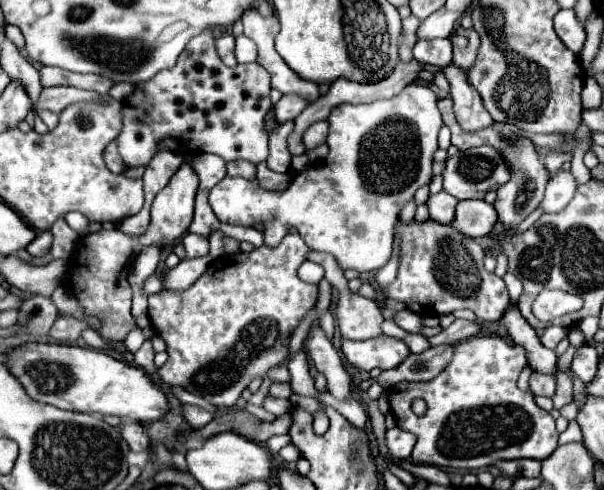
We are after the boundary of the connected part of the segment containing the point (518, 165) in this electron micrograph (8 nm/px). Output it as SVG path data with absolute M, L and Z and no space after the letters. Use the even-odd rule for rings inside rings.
M451 97L447 99L439 99L439 111L443 115L443 123L451 129L451 143L455 147L459 147L459 151L463 149L471 149L471 147L479 147L479 145L489 145L495 147L503 159L507 159L507 165L511 167L511 179L509 183L505 183L503 187L497 189L497 201L495 201L495 209L499 211L499 221L505 225L505 229L517 229L517 225L539 207L543 193L545 193L545 185L549 183L549 175L545 165L541 163L541 157L535 149L535 145L527 139L525 131L519 131L519 127L515 125L507 125L507 123L493 123L491 127L485 127L483 131L477 133L467 133L459 127L455 113L453 113L453 101Z

